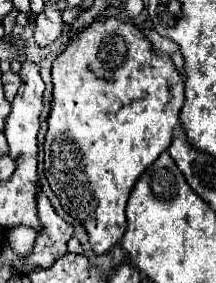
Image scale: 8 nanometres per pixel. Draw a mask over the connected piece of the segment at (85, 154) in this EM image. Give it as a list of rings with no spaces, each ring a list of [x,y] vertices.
[[[108,17],[104,23],[94,21],[82,33],[74,35],[54,61],[52,79],[54,105],[44,141],[44,173],[64,211],[86,229],[94,253],[102,255],[126,231],[124,209],[134,183],[172,143],[184,103],[184,79],[168,55],[156,55],[150,49],[138,27],[114,17]]]

